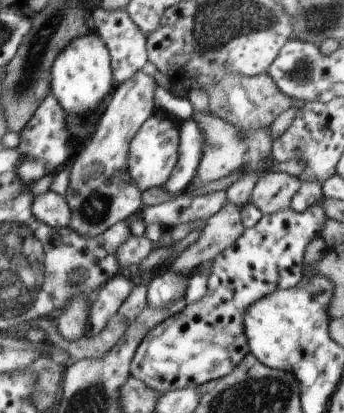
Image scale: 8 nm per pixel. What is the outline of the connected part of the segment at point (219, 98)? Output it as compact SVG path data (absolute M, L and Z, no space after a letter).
M267 72L252 77L226 74L208 93L209 113L232 123L242 134L258 128L268 128L282 112L295 105L294 100L277 87Z

